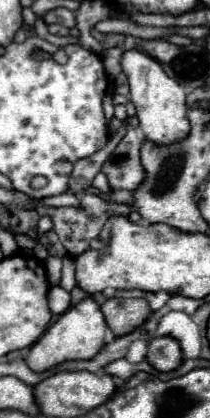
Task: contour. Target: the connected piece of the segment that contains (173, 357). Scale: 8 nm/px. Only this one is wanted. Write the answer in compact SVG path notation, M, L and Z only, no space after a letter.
M155 337L149 341L147 361L157 371L173 371L181 365L181 347L173 337Z

